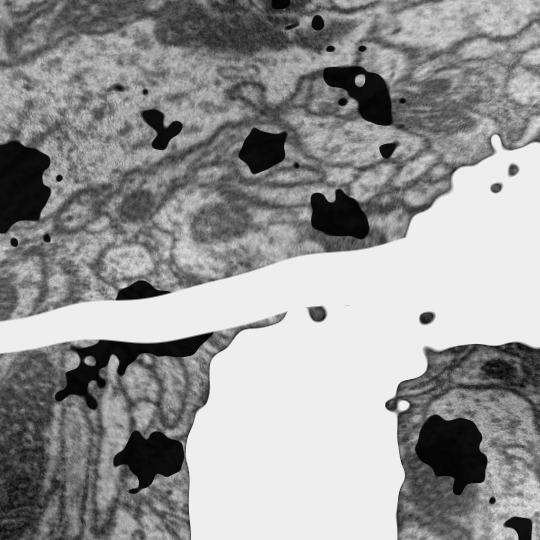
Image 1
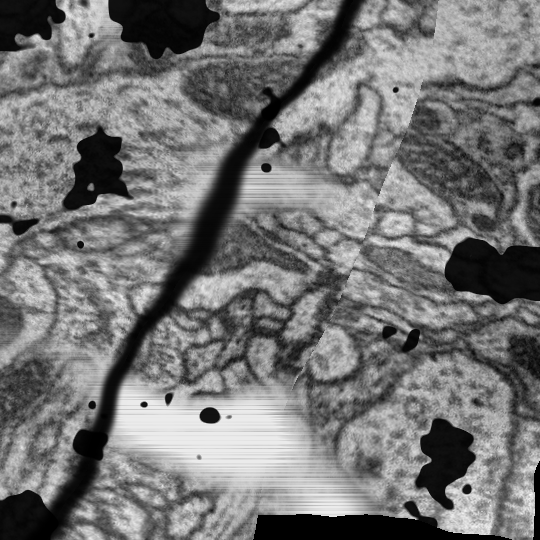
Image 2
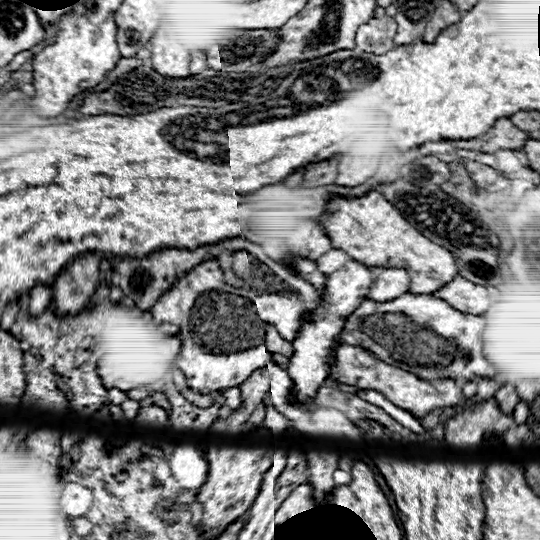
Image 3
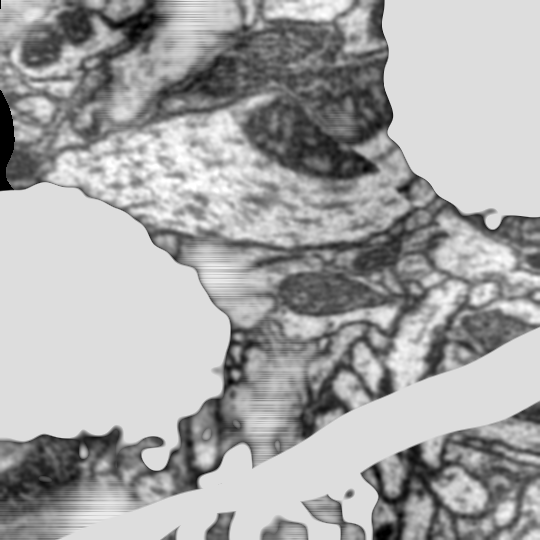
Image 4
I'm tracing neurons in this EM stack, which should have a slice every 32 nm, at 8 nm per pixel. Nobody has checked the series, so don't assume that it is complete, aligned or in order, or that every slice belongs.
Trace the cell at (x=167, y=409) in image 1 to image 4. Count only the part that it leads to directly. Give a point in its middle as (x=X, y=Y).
(x=255, y=361)

